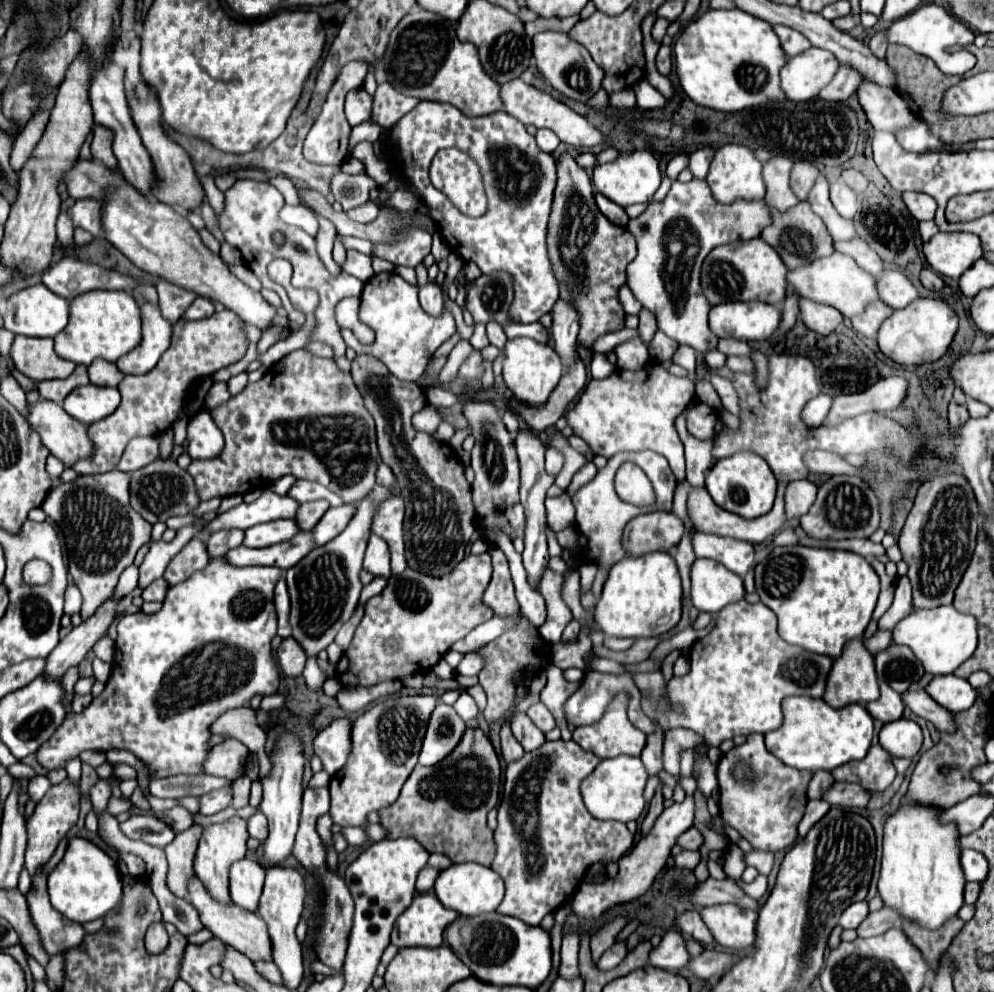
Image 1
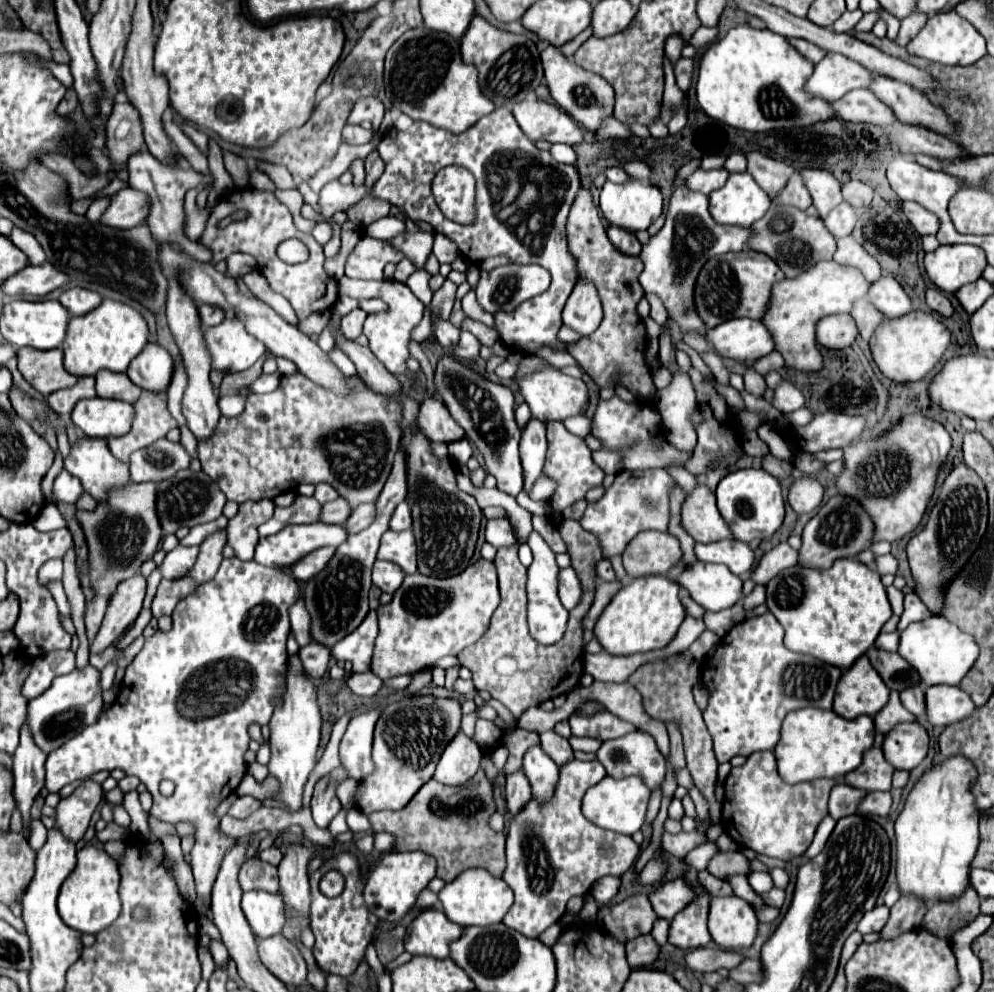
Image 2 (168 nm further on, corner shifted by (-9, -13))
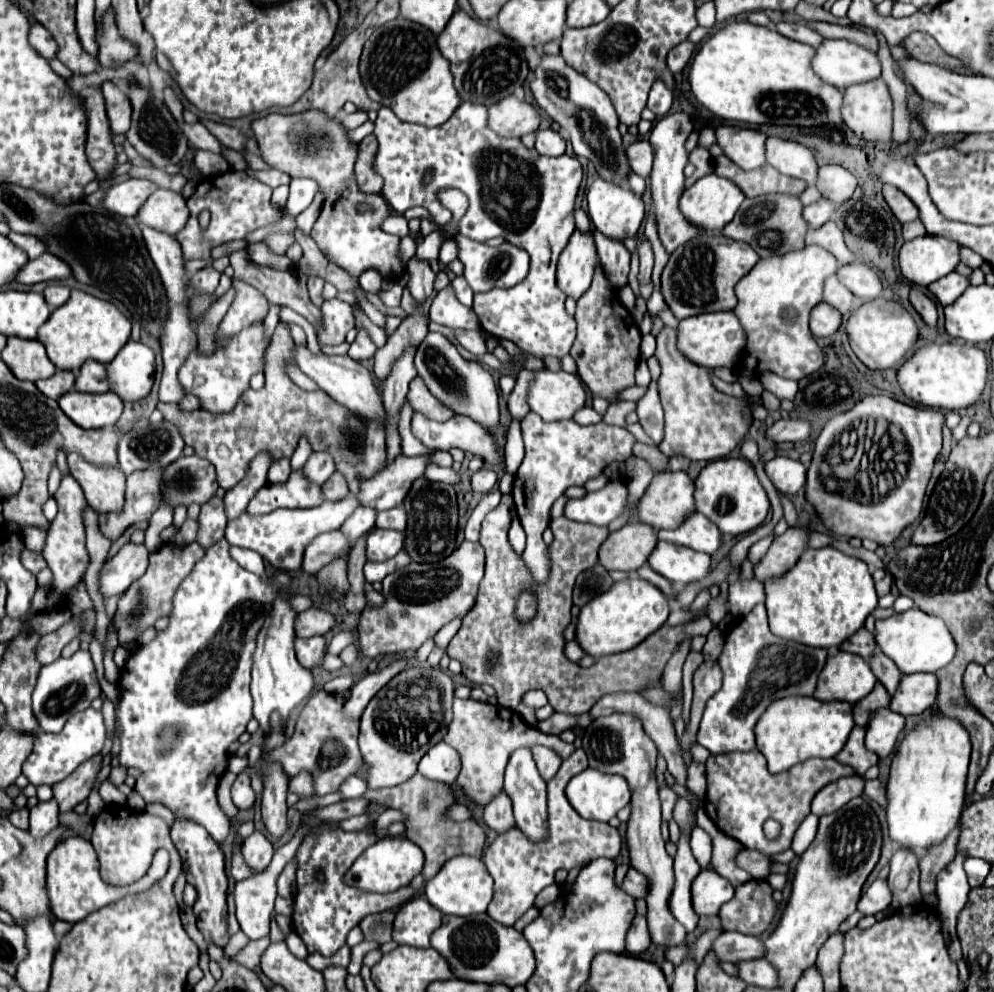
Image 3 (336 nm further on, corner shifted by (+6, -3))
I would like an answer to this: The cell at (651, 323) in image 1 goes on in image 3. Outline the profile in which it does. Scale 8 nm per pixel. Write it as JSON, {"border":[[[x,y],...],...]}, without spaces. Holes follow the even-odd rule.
{"border":[[[644,237],[640,247],[638,247],[638,255],[640,255],[640,275],[638,275],[638,281],[640,283],[646,283],[650,281],[650,275],[652,275],[652,267],[654,267],[654,253],[652,253],[652,245],[650,241]]]}

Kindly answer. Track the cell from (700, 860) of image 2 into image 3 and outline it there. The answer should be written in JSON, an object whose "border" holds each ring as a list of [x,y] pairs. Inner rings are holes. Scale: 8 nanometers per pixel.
{"border":[[[696,827],[692,831],[692,837],[690,837],[690,849],[694,853],[694,859],[698,861],[698,865],[704,869],[710,865],[710,855],[712,855],[712,841],[710,841],[710,835]]]}

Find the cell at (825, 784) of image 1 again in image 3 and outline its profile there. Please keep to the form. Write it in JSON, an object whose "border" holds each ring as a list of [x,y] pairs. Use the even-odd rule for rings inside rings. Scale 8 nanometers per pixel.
{"border":[[[860,775],[842,777],[836,783],[830,783],[816,793],[812,801],[812,813],[818,817],[830,815],[840,807],[844,807],[850,799],[862,795],[862,791],[864,791],[864,779]]]}

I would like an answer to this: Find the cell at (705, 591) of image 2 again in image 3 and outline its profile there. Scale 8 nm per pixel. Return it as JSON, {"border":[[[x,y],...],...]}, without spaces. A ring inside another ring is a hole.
{"border":[[[658,541],[648,557],[648,565],[668,581],[688,585],[710,573],[710,555],[670,541]]]}

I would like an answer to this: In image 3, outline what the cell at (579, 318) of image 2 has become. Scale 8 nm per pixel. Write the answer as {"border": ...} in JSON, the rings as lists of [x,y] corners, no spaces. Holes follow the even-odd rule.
{"border":[[[574,229],[566,249],[558,261],[558,285],[566,295],[578,299],[590,285],[594,269],[598,265],[598,253],[594,245],[594,231]]]}

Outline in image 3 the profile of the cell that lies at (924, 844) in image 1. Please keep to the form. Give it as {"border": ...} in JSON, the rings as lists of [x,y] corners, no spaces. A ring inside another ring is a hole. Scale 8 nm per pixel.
{"border":[[[930,715],[918,721],[902,739],[890,767],[890,779],[888,779],[888,827],[890,837],[900,847],[916,849],[918,855],[922,855],[928,845],[940,843],[948,831],[952,831],[960,815],[964,811],[964,797],[966,797],[966,775],[968,775],[968,763],[970,763],[970,735],[968,729],[952,717],[942,715]]]}

